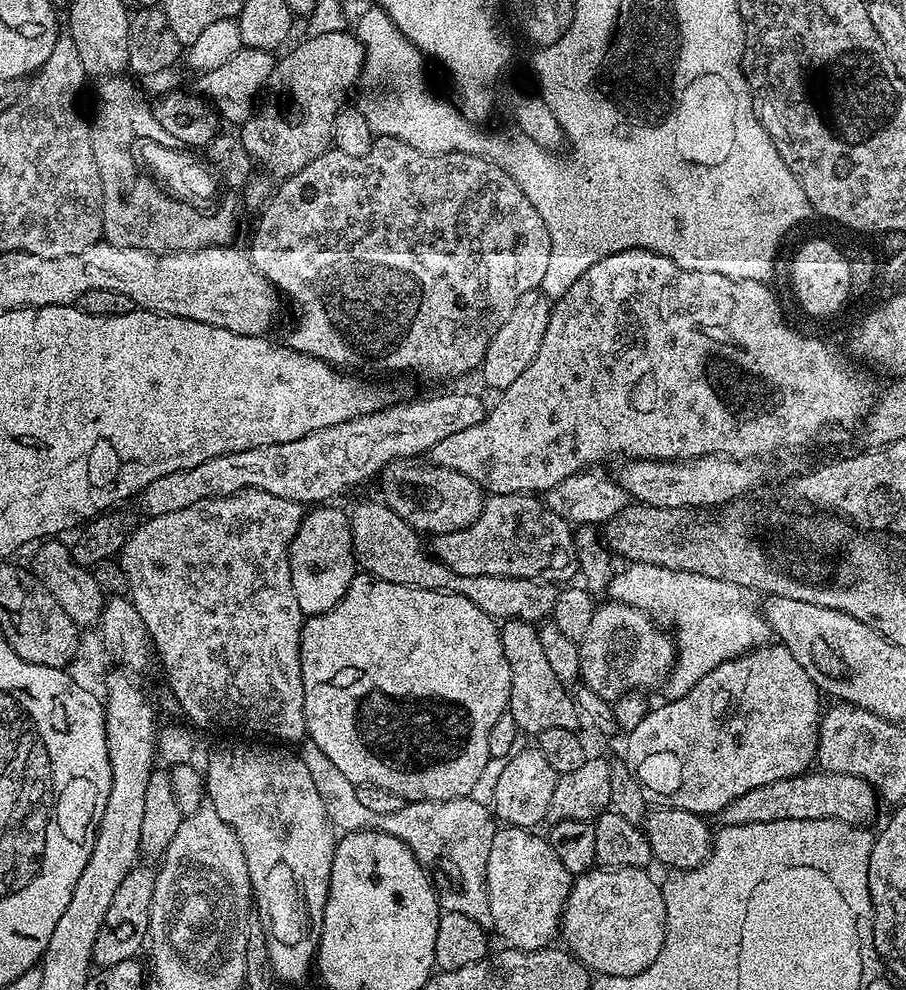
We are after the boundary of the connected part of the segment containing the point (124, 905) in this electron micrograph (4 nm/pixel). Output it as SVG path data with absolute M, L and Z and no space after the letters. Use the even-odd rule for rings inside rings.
M137 866L130 870L130 874L126 874L122 886L118 886L110 902L110 910L106 910L102 930L98 930L98 938L94 942L92 963L97 969L118 966L118 962L126 962L141 955L140 947L145 947L148 939L150 902L154 898L155 881L156 872L153 869Z

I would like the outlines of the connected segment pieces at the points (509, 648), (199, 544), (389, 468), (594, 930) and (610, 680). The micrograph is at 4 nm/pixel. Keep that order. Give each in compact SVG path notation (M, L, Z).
M506 620L500 624L502 650L506 650L506 662L510 662L512 681L508 710L521 733L539 734L551 728L575 729L578 709L569 689L554 674L546 653L542 651L542 642L538 638L535 623L527 620Z
M251 488L233 496L219 496L194 502L194 506L186 506L186 510L174 510L174 514L149 516L143 521L145 524L138 525L136 529L133 527L127 533L118 562L128 579L130 599L138 614L142 614L142 622L146 622L146 630L152 638L158 660L164 663L164 672L168 675L168 684L172 687L173 696L180 703L185 714L193 720L191 723L197 729L233 728L236 732L257 732L260 735L257 737L267 738L272 742L288 742L284 740L300 742L305 739L306 718L304 717L300 635L306 617L298 606L298 598L294 598L294 582L290 582L288 561L288 552L292 549L294 536L298 534L305 513L305 505L290 502L290 498L277 498L274 494L266 494L262 490Z
M415 459L395 460L384 467L378 477L381 492L379 495L382 497L383 504L390 510L394 510L394 514L398 514L398 518L402 518L420 534L425 534L424 532L428 532L427 534L453 532L470 527L484 508L485 493L470 478L466 478L466 474L458 474L454 470L439 468L437 464L431 462L420 463L424 462L417 462Z
M604 868L584 872L572 881L559 935L563 947L592 974L642 974L662 954L666 938L666 902L663 887L642 868Z
M619 602L601 603L597 607L594 618L590 618L590 626L586 630L580 645L580 674L583 683L590 691L594 691L602 699L614 702L618 697L624 696L627 692L645 690L663 685L667 680L669 672L672 671L674 657L676 655L676 645L671 635L664 636L664 632L659 628L657 621L649 616L647 612L638 610L629 604Z

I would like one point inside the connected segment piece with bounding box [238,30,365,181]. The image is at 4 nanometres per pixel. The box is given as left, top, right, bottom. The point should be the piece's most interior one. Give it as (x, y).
(308, 86)

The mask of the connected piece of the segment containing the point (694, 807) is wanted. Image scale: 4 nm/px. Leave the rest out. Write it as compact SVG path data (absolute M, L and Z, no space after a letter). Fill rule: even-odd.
M781 644L761 645L751 652L744 653L733 660L727 660L722 666L710 670L696 682L682 698L677 700L668 700L649 709L646 718L638 722L638 726L630 733L627 733L626 754L624 761L628 768L636 776L636 780L645 788L647 795L656 799L661 805L677 808L678 810L690 810L694 814L708 818L711 812L716 814L723 813L724 807L742 794L749 793L750 790L758 789L759 786L770 785L771 782L784 781L786 778L803 775L815 761L817 746L820 744L820 723L823 720L822 707L820 708L820 699L822 694L810 678L806 670L799 665L798 660L790 654L787 647Z

